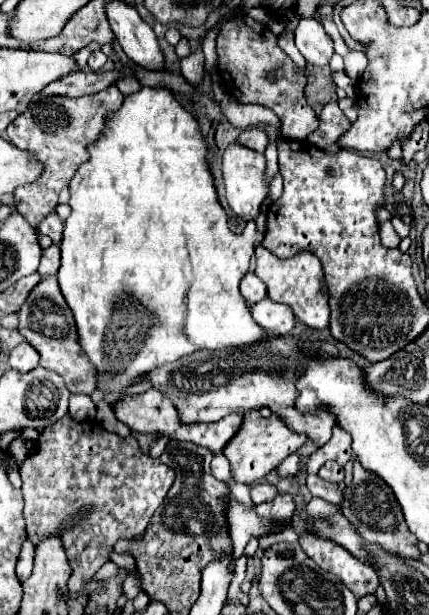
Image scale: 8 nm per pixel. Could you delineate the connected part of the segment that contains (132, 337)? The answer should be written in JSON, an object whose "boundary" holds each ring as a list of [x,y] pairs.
{"boundary":[[[141,88],[137,94],[131,94],[129,98],[125,98],[123,106],[117,112],[113,112],[113,116],[109,116],[109,122],[105,124],[105,130],[101,132],[99,140],[89,146],[89,154],[91,154],[91,160],[87,164],[79,166],[77,174],[73,176],[73,180],[69,184],[71,214],[65,220],[65,230],[63,230],[60,243],[61,264],[57,276],[59,276],[61,292],[75,316],[79,344],[85,350],[85,354],[89,356],[89,360],[95,364],[97,380],[99,380],[97,390],[101,390],[105,394],[105,400],[111,404],[111,408],[115,408],[123,400],[123,392],[131,384],[141,380],[153,368],[159,368],[173,360],[179,360],[181,356],[185,356],[189,352],[193,354],[201,348],[207,348],[207,350],[219,350],[219,348],[227,348],[227,346],[243,348],[243,346],[255,344],[265,338],[265,332],[261,330],[261,326],[257,328],[257,324],[253,322],[247,302],[243,300],[243,296],[239,292],[239,282],[247,274],[249,260],[251,260],[256,246],[261,244],[264,234],[257,230],[254,220],[248,221],[239,235],[233,234],[229,230],[227,214],[221,208],[221,204],[217,202],[213,176],[209,172],[209,166],[205,164],[207,148],[205,148],[203,136],[199,132],[199,124],[173,98],[173,94],[169,90]]]}

